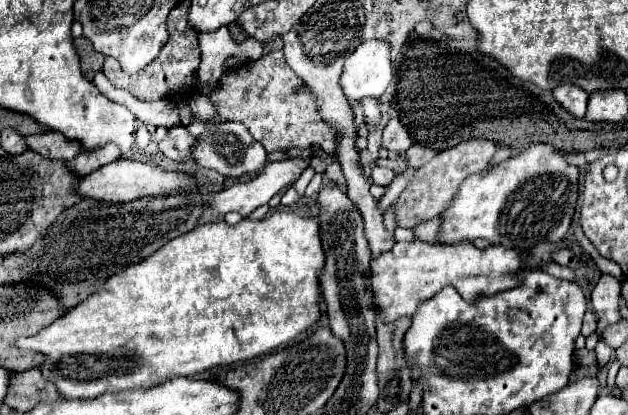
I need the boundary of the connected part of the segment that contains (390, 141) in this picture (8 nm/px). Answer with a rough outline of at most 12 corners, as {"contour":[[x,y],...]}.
{"contour":[[398,116],[384,128],[382,146],[406,152],[412,138]]}

